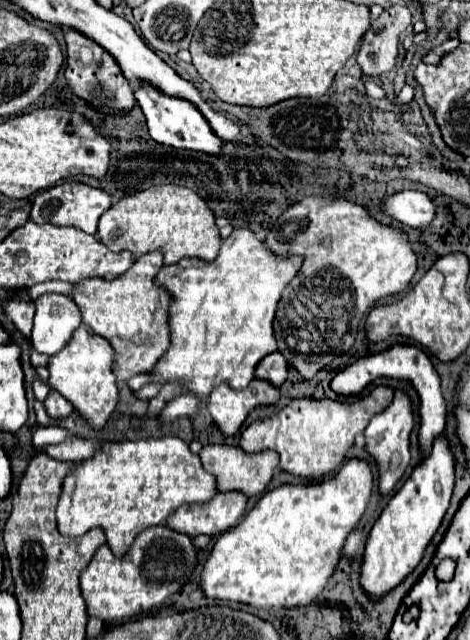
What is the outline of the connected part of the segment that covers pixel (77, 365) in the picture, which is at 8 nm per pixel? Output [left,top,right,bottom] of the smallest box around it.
[48,326,118,430]

